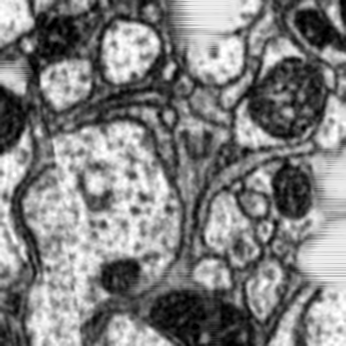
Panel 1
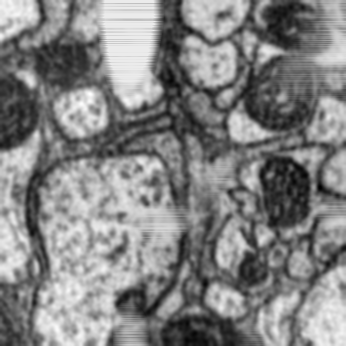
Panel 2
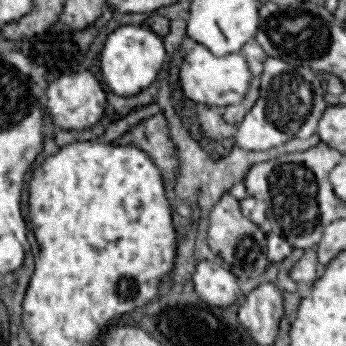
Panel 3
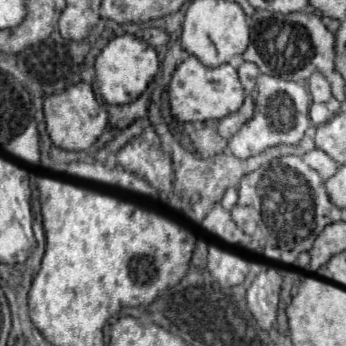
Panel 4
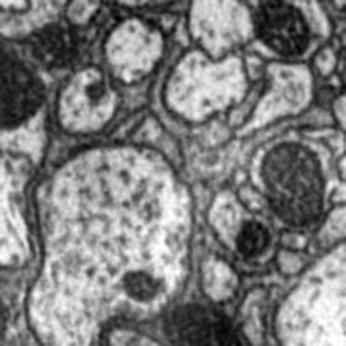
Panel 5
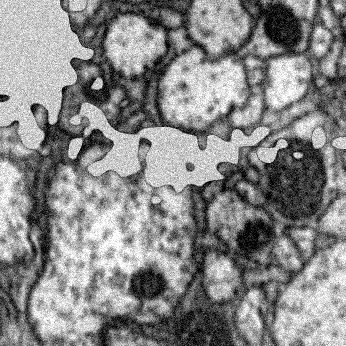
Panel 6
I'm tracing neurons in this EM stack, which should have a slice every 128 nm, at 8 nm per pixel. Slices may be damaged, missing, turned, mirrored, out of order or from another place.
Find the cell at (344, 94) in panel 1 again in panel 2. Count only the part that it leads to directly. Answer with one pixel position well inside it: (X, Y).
(334, 78)

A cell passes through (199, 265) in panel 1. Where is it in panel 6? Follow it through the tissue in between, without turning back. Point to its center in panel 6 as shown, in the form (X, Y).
(222, 276)

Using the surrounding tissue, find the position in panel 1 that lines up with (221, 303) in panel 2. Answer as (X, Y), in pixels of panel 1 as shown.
(209, 275)

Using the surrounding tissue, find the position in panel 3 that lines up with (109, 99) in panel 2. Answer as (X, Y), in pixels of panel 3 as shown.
(100, 86)

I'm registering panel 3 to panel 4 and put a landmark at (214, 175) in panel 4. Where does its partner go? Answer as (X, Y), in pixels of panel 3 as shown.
(221, 162)

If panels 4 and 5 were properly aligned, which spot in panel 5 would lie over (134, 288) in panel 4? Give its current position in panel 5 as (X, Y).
(128, 300)

